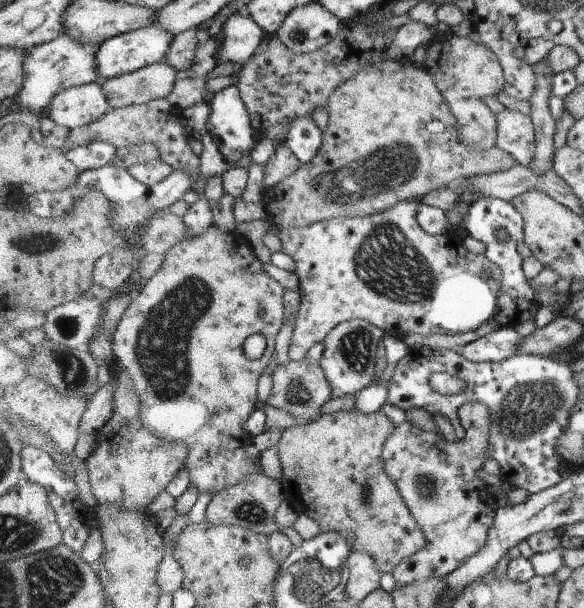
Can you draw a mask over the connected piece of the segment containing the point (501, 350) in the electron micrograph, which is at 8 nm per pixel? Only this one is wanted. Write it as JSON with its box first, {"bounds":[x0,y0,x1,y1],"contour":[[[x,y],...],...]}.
{"bounds":[458,328,522,362],"contour":[[[499,328],[494,332],[484,335],[464,347],[458,352],[472,362],[498,362],[520,354],[522,335],[514,328]]]}

